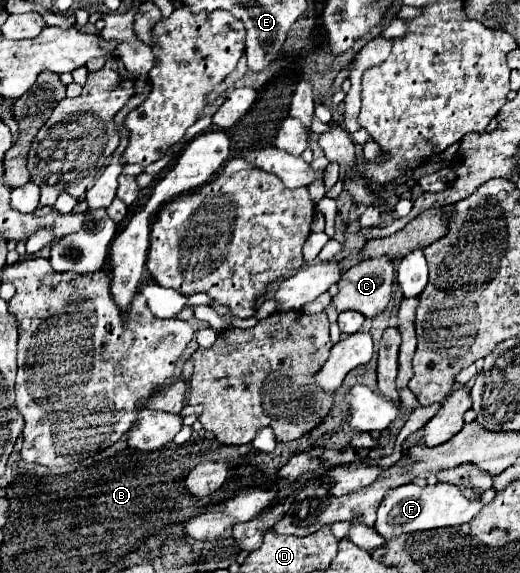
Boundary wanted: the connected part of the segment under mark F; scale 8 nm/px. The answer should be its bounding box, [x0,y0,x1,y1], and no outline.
[376,484,482,538]

